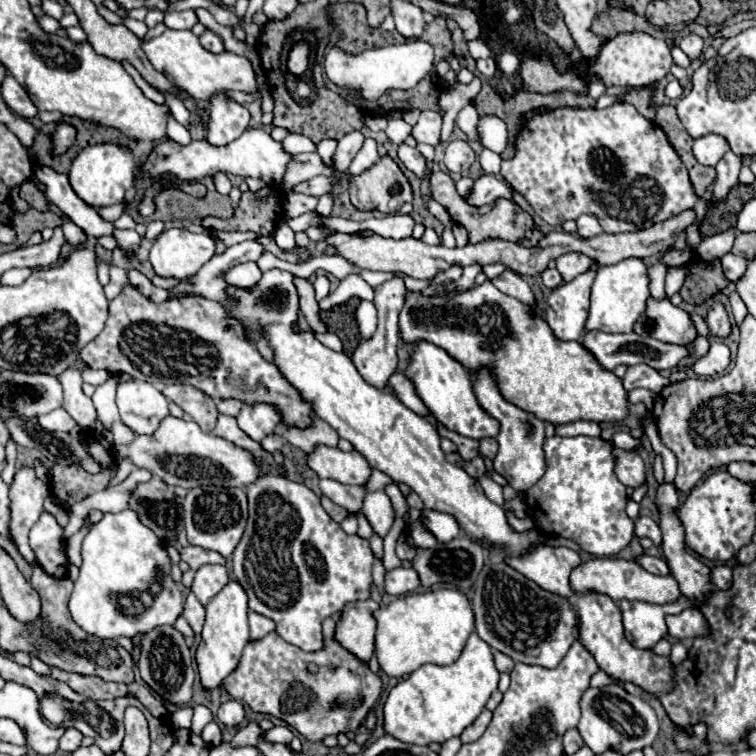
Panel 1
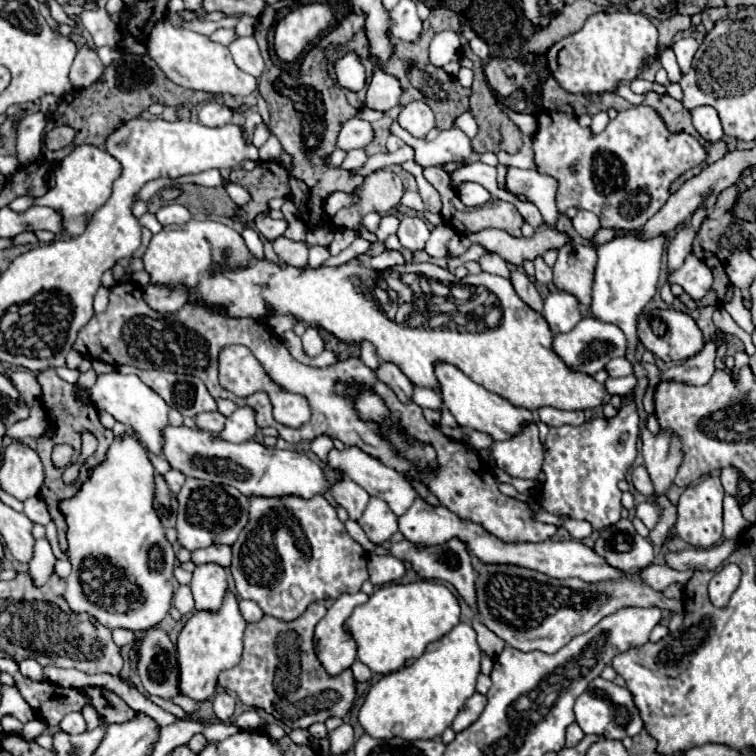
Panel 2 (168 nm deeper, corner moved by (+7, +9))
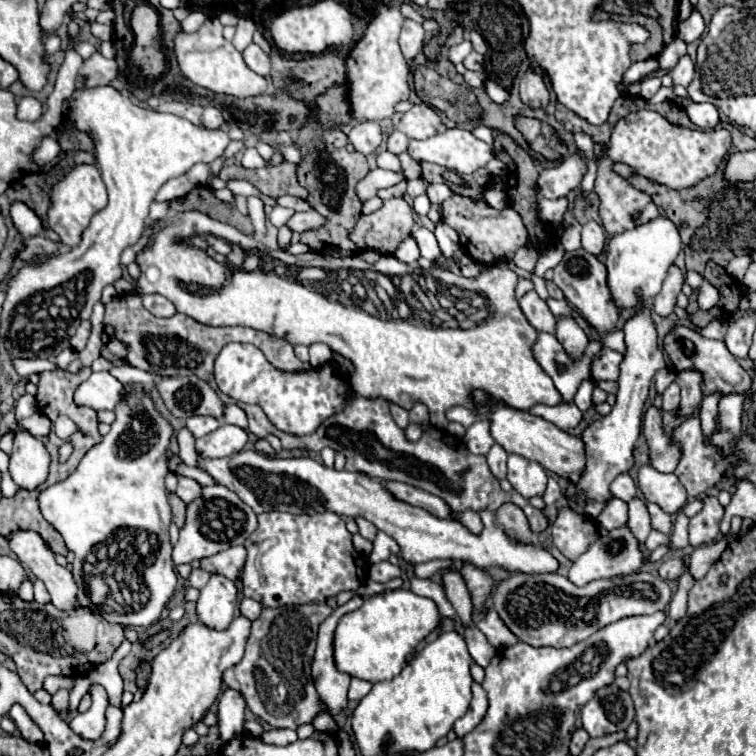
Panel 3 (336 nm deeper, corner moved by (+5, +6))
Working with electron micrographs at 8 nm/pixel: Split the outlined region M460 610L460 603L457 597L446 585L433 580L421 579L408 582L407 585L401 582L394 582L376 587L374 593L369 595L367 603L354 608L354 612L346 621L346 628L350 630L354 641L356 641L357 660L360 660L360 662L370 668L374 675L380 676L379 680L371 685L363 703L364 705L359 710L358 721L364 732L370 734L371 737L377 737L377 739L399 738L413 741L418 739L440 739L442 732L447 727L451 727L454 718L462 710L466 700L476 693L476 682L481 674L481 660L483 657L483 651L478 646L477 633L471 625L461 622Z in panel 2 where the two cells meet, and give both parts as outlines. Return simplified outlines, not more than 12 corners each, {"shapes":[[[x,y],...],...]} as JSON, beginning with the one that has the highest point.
{"shapes":[[[437,581],[376,587],[346,628],[384,676],[461,623]],[[458,623],[380,676],[359,710],[377,739],[440,739],[483,651]]]}

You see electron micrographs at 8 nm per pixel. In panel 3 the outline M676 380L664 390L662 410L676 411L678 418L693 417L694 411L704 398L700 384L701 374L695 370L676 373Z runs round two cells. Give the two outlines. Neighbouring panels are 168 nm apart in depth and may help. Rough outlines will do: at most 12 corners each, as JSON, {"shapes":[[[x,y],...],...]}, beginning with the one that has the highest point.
{"shapes":[[[676,373],[681,388],[678,418],[693,417],[704,398],[701,374]],[[672,382],[664,390],[662,410],[675,411],[681,401],[680,385]]]}

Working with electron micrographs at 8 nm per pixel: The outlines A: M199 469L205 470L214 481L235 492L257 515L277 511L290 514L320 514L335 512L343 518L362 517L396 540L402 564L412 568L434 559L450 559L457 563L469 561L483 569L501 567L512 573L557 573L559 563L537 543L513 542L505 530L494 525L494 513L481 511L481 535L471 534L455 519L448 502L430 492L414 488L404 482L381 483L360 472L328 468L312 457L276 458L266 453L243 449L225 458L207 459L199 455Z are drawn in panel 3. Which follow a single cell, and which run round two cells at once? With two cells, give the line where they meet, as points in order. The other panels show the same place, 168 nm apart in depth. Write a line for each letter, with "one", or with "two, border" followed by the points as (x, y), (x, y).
A: two, border (383, 483), (382, 486), (399, 500), (421, 507), (437, 517), (455, 520)

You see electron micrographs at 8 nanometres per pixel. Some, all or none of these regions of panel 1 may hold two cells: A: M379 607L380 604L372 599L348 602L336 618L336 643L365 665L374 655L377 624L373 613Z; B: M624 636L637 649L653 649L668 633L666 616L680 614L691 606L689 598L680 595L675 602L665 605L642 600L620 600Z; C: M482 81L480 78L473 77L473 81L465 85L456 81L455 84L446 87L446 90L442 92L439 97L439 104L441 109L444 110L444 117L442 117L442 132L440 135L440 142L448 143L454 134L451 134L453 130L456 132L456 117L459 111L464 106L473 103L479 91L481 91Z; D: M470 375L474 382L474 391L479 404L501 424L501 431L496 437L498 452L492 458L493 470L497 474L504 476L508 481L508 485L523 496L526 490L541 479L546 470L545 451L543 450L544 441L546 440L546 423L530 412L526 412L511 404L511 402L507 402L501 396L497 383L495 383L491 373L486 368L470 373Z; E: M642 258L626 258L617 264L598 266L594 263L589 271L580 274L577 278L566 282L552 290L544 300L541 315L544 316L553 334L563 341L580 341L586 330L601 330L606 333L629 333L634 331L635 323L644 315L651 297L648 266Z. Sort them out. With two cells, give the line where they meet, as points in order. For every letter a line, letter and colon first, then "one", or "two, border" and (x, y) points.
A: one
B: one
C: one
D: one
E: two, border (598, 266), (590, 286), (589, 307), (584, 323), (586, 329)

